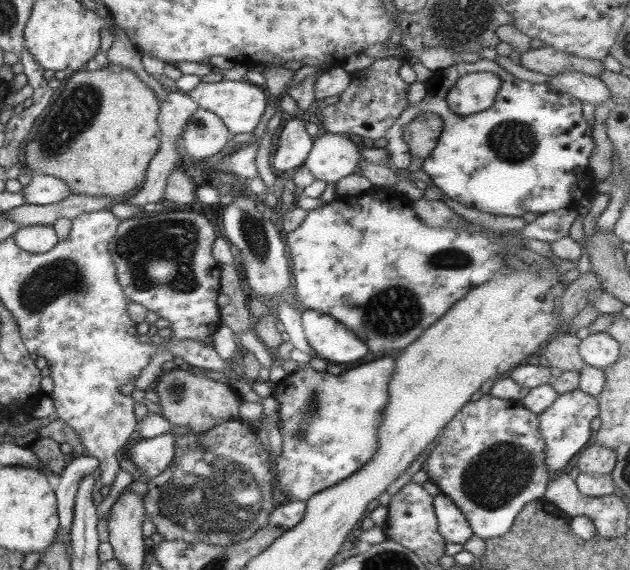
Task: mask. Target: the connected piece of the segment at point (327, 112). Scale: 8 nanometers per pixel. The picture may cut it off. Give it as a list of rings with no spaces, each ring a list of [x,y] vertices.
[[[383,56],[366,71],[352,74],[350,85],[341,93],[340,100],[334,105],[325,104],[316,110],[318,124],[323,125],[327,133],[355,134],[367,142],[383,138],[399,115],[408,107],[409,84],[403,82],[398,73],[401,65],[401,61],[397,58]]]

